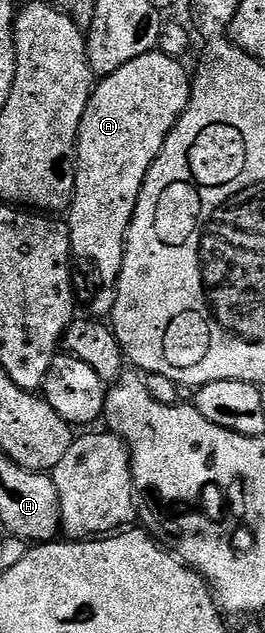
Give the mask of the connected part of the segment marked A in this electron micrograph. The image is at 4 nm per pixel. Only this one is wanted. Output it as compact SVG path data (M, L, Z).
M155 48L136 60L128 60L116 72L105 75L95 85L88 108L80 120L78 133L78 167L74 170L74 199L70 201L68 225L70 228L70 252L73 261L86 273L86 282L94 293L94 303L89 313L95 319L106 320L114 313L114 295L126 251L126 234L136 212L138 197L150 165L160 156L160 148L168 140L172 128L182 118L190 103L191 71L181 66L173 54L163 54Z

